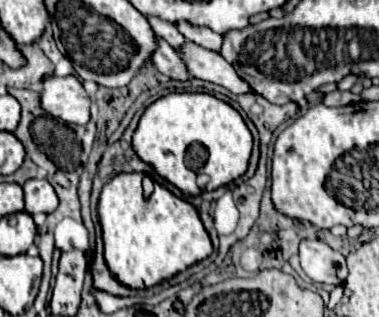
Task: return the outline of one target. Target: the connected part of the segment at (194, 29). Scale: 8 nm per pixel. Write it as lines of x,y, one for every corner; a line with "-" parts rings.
179,21
175,27
177,27
177,31
179,31
185,39
189,39
189,41
193,41
193,43
205,47
205,49
211,49
211,51
219,51
219,49
221,49
223,37
221,37
219,33
213,33
211,29
197,27
197,25
189,25
187,21

